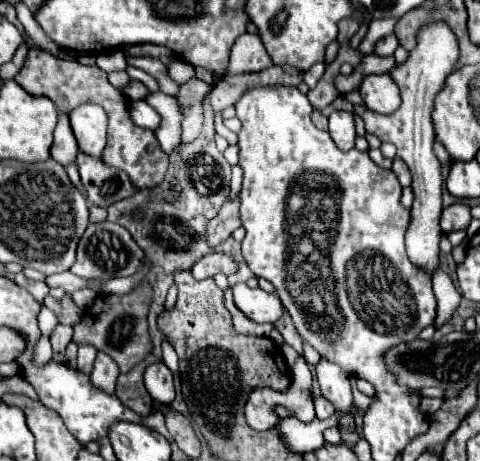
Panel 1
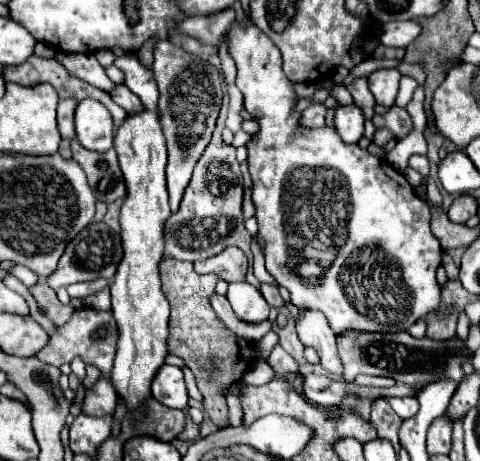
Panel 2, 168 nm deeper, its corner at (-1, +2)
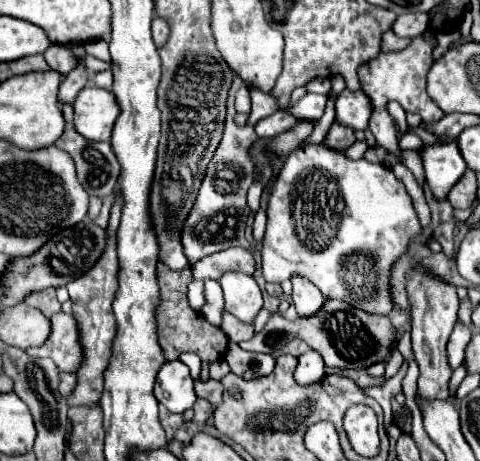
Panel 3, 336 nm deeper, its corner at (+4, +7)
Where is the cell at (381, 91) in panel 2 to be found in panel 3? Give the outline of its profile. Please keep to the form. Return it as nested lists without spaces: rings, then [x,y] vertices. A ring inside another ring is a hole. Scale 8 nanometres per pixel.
[[[418,36],[410,42],[408,48],[400,52],[380,52],[374,60],[368,60],[358,68],[358,78],[362,84],[362,90],[370,96],[374,112],[370,118],[370,130],[378,144],[396,156],[400,156],[400,146],[396,140],[396,120],[386,112],[386,106],[390,100],[396,100],[406,112],[416,112],[422,116],[422,122],[434,122],[444,116],[444,112],[434,104],[434,100],[426,92],[426,74],[434,62],[432,50],[438,46],[438,40]]]

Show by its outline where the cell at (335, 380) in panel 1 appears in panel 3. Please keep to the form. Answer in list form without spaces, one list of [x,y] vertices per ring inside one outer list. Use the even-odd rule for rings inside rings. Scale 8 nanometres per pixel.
[[[292,276],[290,282],[292,282],[292,300],[298,314],[300,316],[316,314],[324,304],[322,292],[314,284],[310,284],[310,280],[306,280],[304,276]]]

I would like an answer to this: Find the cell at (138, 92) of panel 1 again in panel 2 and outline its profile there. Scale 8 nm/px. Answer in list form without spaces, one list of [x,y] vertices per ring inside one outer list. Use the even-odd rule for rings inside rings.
[[[59,51],[55,55],[55,59],[61,61],[71,75],[75,75],[75,77],[91,83],[91,85],[95,85],[97,89],[103,89],[103,91],[109,93],[111,89],[117,87],[105,75],[103,67],[99,65],[99,61],[95,61],[95,55],[91,55],[91,53],[63,53],[63,51]]]

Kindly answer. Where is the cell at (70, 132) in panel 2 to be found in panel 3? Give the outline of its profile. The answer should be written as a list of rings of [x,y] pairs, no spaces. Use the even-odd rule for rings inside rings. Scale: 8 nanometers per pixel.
[[[78,64],[74,68],[74,72],[68,72],[60,84],[60,92],[58,92],[58,98],[60,102],[74,102],[76,94],[90,84],[90,76],[84,68],[84,64]]]

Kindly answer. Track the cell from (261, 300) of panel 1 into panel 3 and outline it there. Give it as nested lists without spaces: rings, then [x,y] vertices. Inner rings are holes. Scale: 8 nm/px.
[[[224,272],[218,282],[224,290],[226,312],[250,324],[262,308],[262,292],[256,280],[242,272]]]

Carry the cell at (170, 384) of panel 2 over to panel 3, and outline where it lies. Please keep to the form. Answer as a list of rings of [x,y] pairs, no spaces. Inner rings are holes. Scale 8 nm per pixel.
[[[180,360],[164,362],[156,376],[154,396],[170,412],[184,412],[192,408],[196,402],[196,392],[188,366]]]

